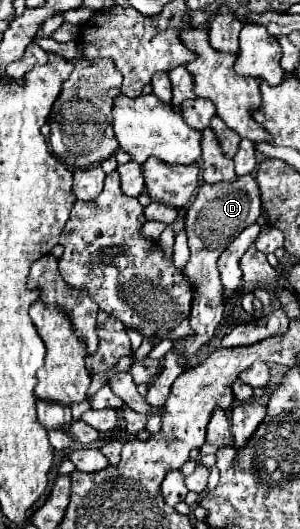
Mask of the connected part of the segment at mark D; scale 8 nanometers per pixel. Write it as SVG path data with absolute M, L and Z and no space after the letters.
M252 175L238 177L234 183L204 183L198 189L196 199L192 201L190 211L186 213L186 233L188 233L188 247L190 247L190 259L188 265L184 265L182 273L190 279L194 285L194 303L192 303L192 315L190 315L190 327L196 331L194 337L188 337L184 341L176 343L178 351L184 351L188 359L194 357L194 353L212 339L218 323L224 317L224 299L222 299L222 281L218 273L218 257L222 251L250 225L256 223L260 215L260 189Z

